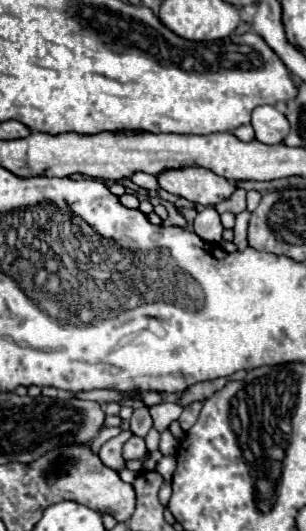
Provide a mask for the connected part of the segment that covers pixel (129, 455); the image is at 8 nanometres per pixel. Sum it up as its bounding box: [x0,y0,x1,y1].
[123,437,147,461]

